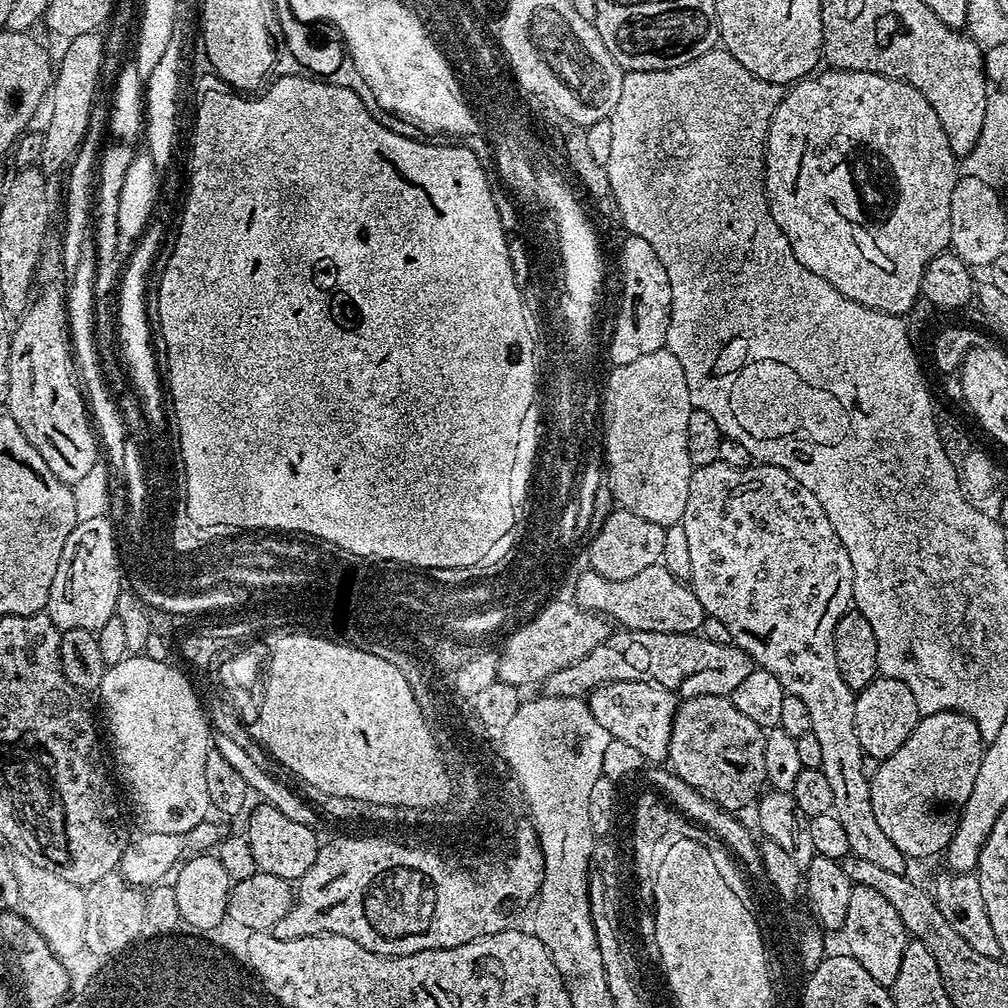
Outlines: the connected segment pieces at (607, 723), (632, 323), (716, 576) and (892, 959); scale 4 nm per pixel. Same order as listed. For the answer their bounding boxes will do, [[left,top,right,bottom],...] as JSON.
[[586,681,676,762],[607,235,672,365],[682,462,906,875],[842,884,910,985]]

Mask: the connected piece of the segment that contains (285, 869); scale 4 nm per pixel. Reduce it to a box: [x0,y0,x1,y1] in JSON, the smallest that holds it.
[246,802,321,882]

